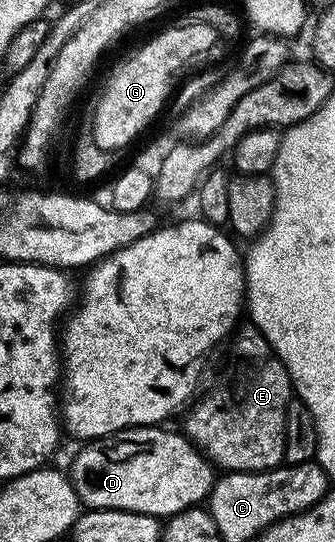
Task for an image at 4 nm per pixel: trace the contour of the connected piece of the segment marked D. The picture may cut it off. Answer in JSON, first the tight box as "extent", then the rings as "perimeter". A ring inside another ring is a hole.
{"extent":[71,427,215,519],"perimeter":[[[165,427],[124,429],[114,437],[103,437],[84,446],[73,461],[71,480],[81,496],[82,506],[94,509],[118,509],[128,513],[142,513],[148,517],[168,519],[185,509],[204,506],[213,494],[215,466],[193,442],[180,432],[168,433]]]}

